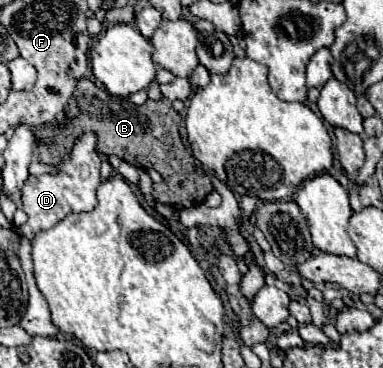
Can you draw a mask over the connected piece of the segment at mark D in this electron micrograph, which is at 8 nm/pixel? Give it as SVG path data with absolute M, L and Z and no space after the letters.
M87 132L75 140L67 158L57 164L57 174L29 176L21 190L23 192L21 204L25 214L29 216L29 220L21 226L21 234L31 240L33 234L55 226L59 220L67 218L69 214L91 212L97 206L95 190L101 182L99 168L101 168L101 158L97 154L97 136L93 132Z

